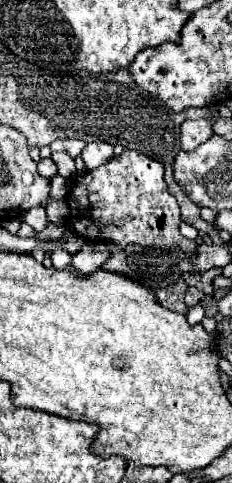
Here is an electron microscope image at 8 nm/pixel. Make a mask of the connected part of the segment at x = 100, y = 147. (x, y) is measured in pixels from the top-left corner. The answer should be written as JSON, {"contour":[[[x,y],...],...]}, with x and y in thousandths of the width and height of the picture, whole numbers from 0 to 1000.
{"contour":[[[409,290],[409,294],[384,294],[358,315],[349,315],[349,327],[375,344],[375,352],[401,352],[401,348],[427,348],[435,340],[453,340],[461,331],[487,327],[487,302],[461,298],[461,294],[435,294],[435,290]]]}

